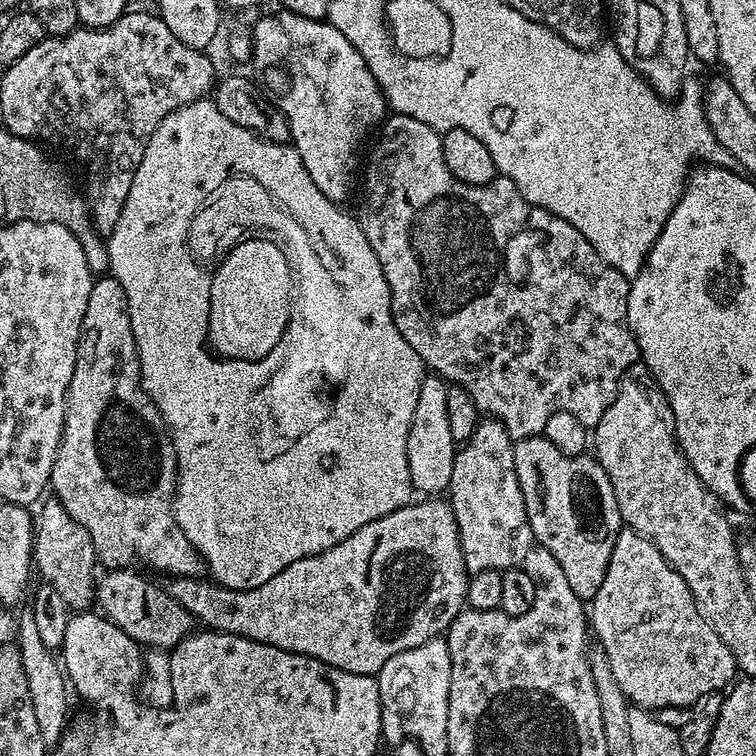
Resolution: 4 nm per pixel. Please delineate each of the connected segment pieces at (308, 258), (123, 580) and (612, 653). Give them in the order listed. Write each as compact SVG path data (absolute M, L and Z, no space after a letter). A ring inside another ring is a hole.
M205 98L196 100L192 104L182 106L166 118L154 130L150 142L146 146L146 154L142 154L142 162L138 162L138 170L134 174L134 182L130 182L130 194L126 194L126 202L122 206L122 218L118 218L118 226L114 226L112 235L107 237L108 262L111 275L116 277L122 290L126 290L126 302L128 303L128 313L130 314L130 326L134 334L136 343L136 353L140 359L140 381L146 390L146 394L158 406L158 410L164 419L164 425L172 437L172 445L176 451L176 499L174 501L174 511L178 526L190 538L190 542L198 550L200 559L204 561L211 579L222 585L223 588L253 588L262 586L262 582L270 582L278 570L286 570L290 562L298 562L298 558L313 556L319 552L330 550L338 542L350 538L354 530L366 526L366 522L374 522L402 506L413 503L414 489L410 478L410 462L406 462L406 438L410 434L410 422L414 418L414 406L418 406L418 390L422 386L426 369L420 360L420 355L413 350L410 342L402 338L398 326L394 322L392 313L392 299L386 278L382 274L382 266L370 250L370 242L366 242L366 234L362 234L359 219L355 215L347 216L343 212L341 205L330 198L288 198L286 202L280 199L280 192L288 186L288 178L298 178L298 176L286 176L290 170L296 168L296 160L288 160L286 164L280 164L280 152L272 152L275 143L269 140L257 140L250 134L250 130L242 130L242 126L234 126L230 118L222 115L222 110L218 110L215 99ZM264 364L280 364L278 370L268 372L264 376L264 384L256 380L256 372L264 372Z
M131 567L105 571L96 581L95 603L99 611L107 616L118 630L130 634L130 638L141 646L152 650L171 650L194 631L191 614L182 610L174 598L170 598L167 587L151 584L145 573L131 572Z
M622 530L614 542L614 554L610 554L610 566L606 566L606 579L602 581L602 587L599 588L596 597L590 601L590 628L595 639L596 636L600 639L597 640L599 647L604 649L606 658L610 662L610 670L614 673L614 679L618 681L618 687L622 689L622 694L628 699L629 705L637 708L649 710L686 708L688 710L699 703L704 696L727 689L737 679L738 669L734 662L734 654L730 654L726 642L722 642L722 638L718 638L718 634L714 634L710 622L706 622L706 618L702 618L702 614L698 614L698 606L694 602L694 598L690 594L690 586L686 586L682 574L678 574L678 570L674 570L670 566L670 562L666 562L666 558L662 558L658 546L654 546L645 536L637 532Z

